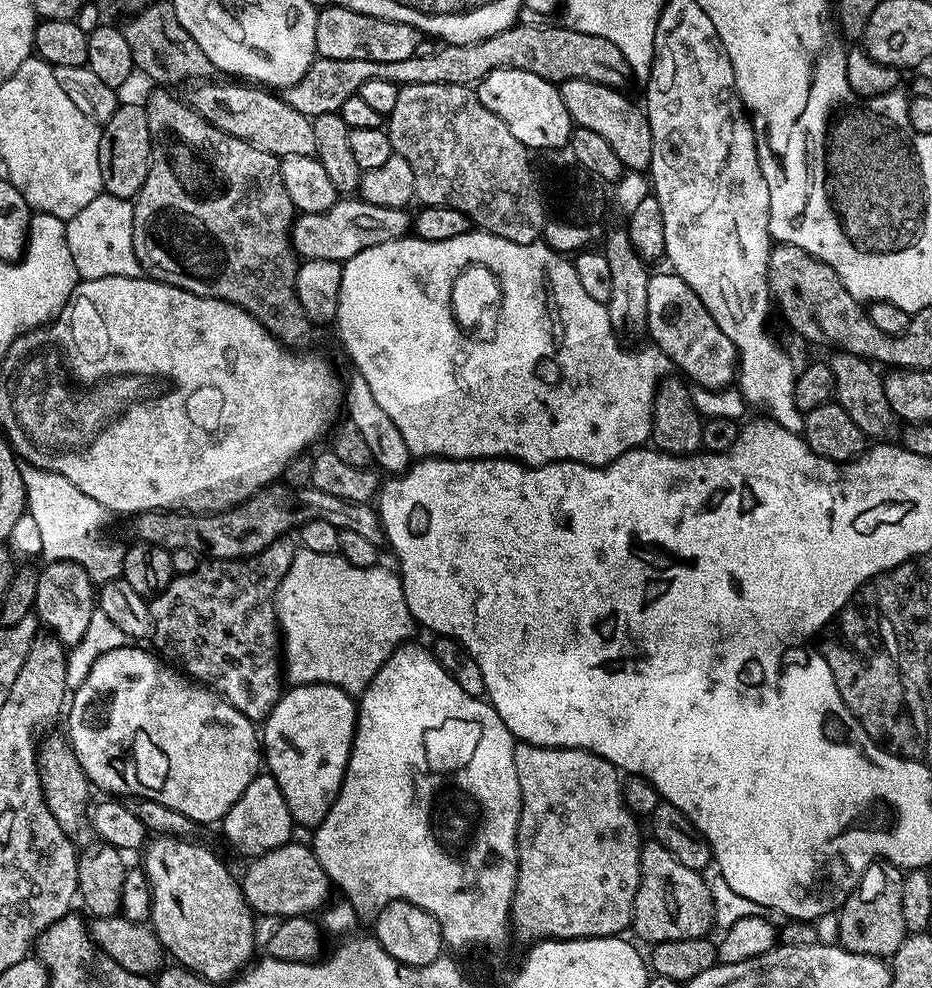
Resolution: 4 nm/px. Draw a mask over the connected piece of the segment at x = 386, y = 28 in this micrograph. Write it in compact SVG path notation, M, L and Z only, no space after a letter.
M332 2L329 8L321 7L316 13L314 22L314 42L319 58L362 58L366 62L402 62L402 58L410 58L421 51L420 40L422 41L420 31L406 22L390 22L386 18L374 18L358 10L343 8L338 2Z

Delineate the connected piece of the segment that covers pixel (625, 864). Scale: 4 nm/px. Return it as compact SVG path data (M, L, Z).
M523 742L514 750L514 770L520 787L520 817L511 931L527 942L597 940L599 936L627 933L640 885L642 835L637 817L624 804L621 773L606 758L581 748L543 748Z

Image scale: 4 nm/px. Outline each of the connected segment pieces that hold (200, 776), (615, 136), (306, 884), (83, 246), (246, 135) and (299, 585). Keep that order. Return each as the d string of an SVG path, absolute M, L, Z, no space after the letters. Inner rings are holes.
M117 646L114 650L99 653L94 666L88 668L86 682L82 682L71 693L70 707L66 712L66 720L68 716L66 736L82 770L95 787L97 784L102 791L106 792L104 794L115 794L120 798L141 796L147 800L162 802L162 806L170 806L170 810L178 810L178 814L186 814L186 818L190 818L193 825L196 826L212 824L215 820L216 823L223 821L230 806L234 806L234 802L238 802L238 798L242 798L242 790L246 790L246 786L250 786L250 782L261 771L262 740L258 735L257 725L253 721L247 720L243 711L240 708L236 709L231 699L224 700L219 691L189 678L183 671L177 670L171 663L165 662L159 655L153 654L151 651L149 651L150 653L143 652L140 646L128 647L132 648Z
M574 78L562 80L558 84L562 94L562 102L566 102L566 110L570 114L573 125L586 130L594 130L594 134L606 138L614 154L624 163L630 172L644 172L652 167L652 135L647 111L640 108L618 88L611 88L593 80Z
M289 842L255 857L239 881L244 892L244 901L253 913L264 916L307 916L316 914L329 903L330 881L326 870L318 862L316 853L307 843ZM317 911L317 912L316 912ZM316 912L316 913L314 913Z
M101 194L78 210L74 218L65 223L66 243L77 266L80 280L114 278L115 276L139 276L142 269L134 254L134 210L132 200Z
M212 82L193 83L189 87L193 88L189 90L188 96L186 95L186 100L199 116L206 118L218 130L234 138L242 138L250 142L250 146L258 146L258 150L266 150L277 158L290 154L310 156L315 153L311 119L298 114L294 106L284 101L283 95L248 82L208 83Z
M307 550L297 551L296 556L292 558L292 565L286 578L282 578L282 582L278 586L274 603L278 632L282 637L282 672L287 683L292 686L297 684L336 684L343 692L348 693L353 698L359 698L368 689L374 674L378 674L378 670L390 658L392 651L400 647L401 644L411 641L413 639L412 631L417 631L418 628L416 619L412 617L406 606L400 577L393 569L391 572L390 569L383 568L383 566L363 568L357 564L346 562L338 554L316 553Z

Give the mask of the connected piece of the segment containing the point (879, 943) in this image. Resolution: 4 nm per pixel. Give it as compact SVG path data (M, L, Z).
M877 862L867 868L856 888L838 909L840 916L841 948L854 954L870 954L881 958L896 955L898 946L902 946L906 929L902 922L902 882L904 872L887 862Z

